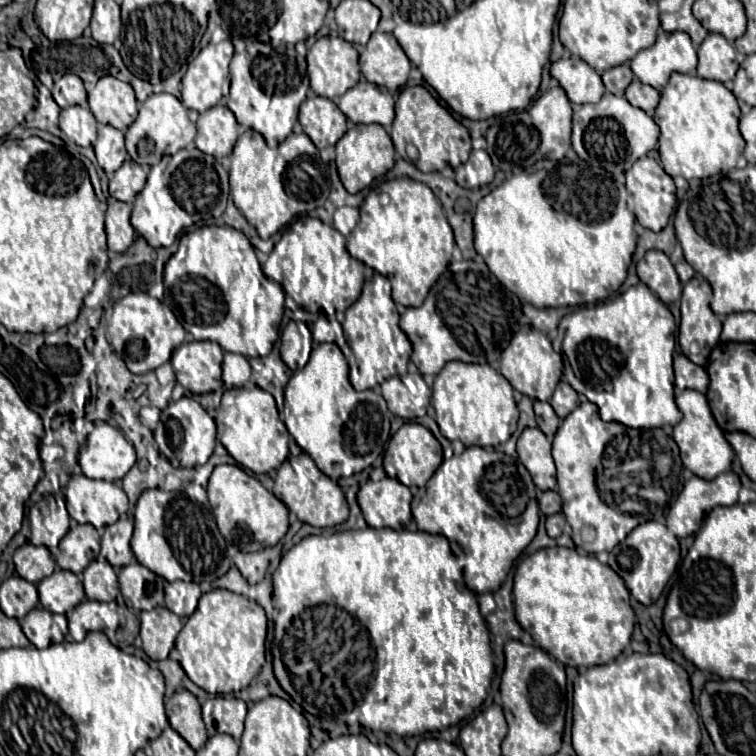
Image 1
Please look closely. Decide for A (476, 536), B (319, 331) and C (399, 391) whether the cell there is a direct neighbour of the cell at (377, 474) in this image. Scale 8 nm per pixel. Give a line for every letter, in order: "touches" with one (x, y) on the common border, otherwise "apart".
A: touches (410, 507)
B: apart
C: apart

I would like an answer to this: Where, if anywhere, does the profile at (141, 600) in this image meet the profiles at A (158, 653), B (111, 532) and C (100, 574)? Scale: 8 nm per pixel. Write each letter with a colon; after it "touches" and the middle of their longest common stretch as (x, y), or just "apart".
A: touches (151, 609)
B: touches (126, 565)
C: touches (118, 584)

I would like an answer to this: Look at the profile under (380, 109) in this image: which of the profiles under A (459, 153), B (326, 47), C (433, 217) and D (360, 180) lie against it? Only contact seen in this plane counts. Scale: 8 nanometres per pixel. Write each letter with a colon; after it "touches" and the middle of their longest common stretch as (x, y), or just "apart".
A: touches (394, 111)
B: touches (348, 89)
C: apart
D: touches (370, 123)

